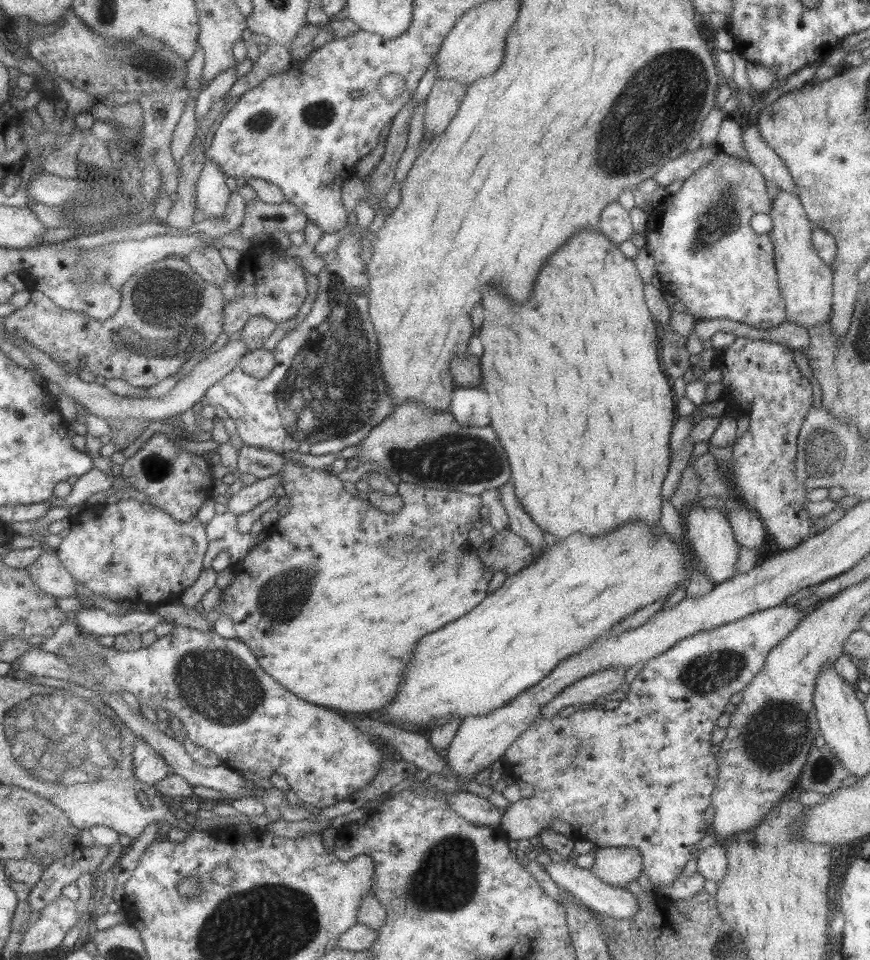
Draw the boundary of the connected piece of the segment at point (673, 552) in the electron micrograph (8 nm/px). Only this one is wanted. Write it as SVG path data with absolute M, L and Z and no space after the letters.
M633 520L615 528L606 533L606 536L582 536L582 532L576 532L574 536L568 536L564 540L556 541L554 546L548 547L544 554L536 556L535 563L526 566L520 572L510 575L505 580L505 583L495 591L486 595L486 598L475 606L468 614L461 616L458 620L446 624L441 629L436 631L436 634L426 634L420 642L418 648L414 652L412 660L409 662L410 668L406 670L404 686L400 688L399 697L394 699L387 706L386 714L388 720L392 722L408 722L408 724L431 724L432 718L452 718L452 716L467 716L482 715L492 712L492 710L500 708L510 700L514 700L516 696L520 696L522 692L526 692L528 688L532 688L538 684L548 673L551 673L563 660L582 652L587 646L596 642L603 634L607 634L609 630L620 620L624 620L627 616L634 614L637 610L644 608L647 604L654 604L657 600L665 600L667 596L671 596L679 586L686 586L689 582L694 567L692 563L699 564L692 548L686 548L686 544L680 544L672 535L666 534L666 531L661 527L654 532L651 531L651 526L644 521Z

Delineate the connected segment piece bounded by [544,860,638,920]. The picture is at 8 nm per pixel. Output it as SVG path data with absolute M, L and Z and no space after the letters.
M551 860L544 867L551 876L551 879L555 880L555 883L559 887L565 889L566 892L570 892L574 898L579 899L592 912L596 912L596 914L600 913L608 917L618 918L618 920L628 920L638 910L638 901L634 899L632 893L622 887L608 884L606 881L598 878L590 869L581 868L580 866L574 865L572 861L567 860L559 863Z

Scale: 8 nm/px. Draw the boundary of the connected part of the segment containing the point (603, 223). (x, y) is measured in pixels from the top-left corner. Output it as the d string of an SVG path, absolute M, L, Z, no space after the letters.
M618 200L608 203L602 210L602 216L600 216L598 224L600 232L617 245L630 240L635 232L632 229L629 213L620 205Z

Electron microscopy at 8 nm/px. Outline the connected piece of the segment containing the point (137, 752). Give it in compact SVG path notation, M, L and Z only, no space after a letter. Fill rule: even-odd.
M139 740L135 743L133 765L136 778L150 786L166 778L171 770L154 748Z

